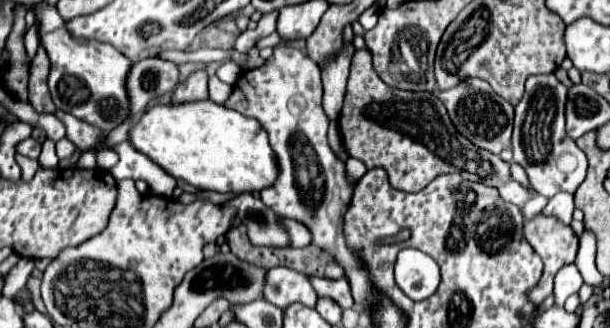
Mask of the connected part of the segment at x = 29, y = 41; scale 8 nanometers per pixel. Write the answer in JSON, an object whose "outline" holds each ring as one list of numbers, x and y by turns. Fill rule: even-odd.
{"outline":[[36,24,26,32,26,36,24,36,24,50,26,50,26,56,28,56,28,60,32,62,32,58,36,56,36,50,38,50,38,28,36,28]]}

